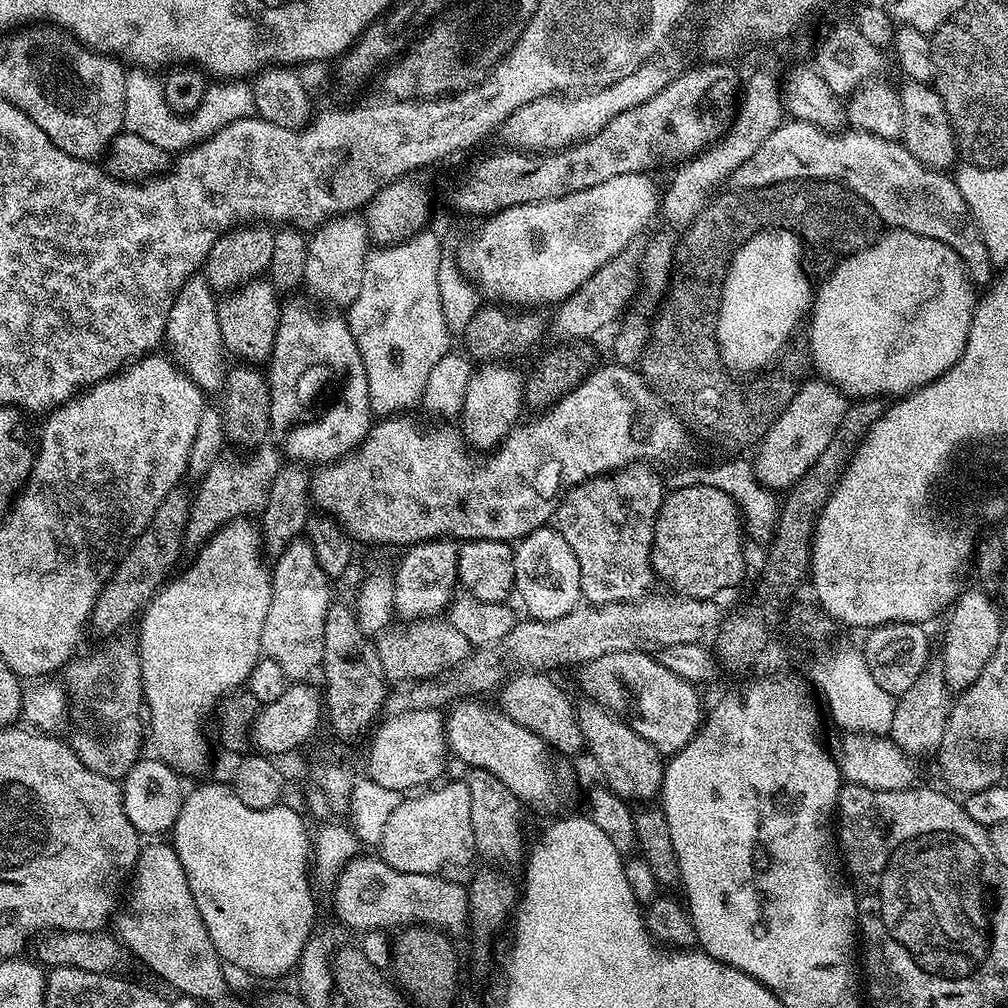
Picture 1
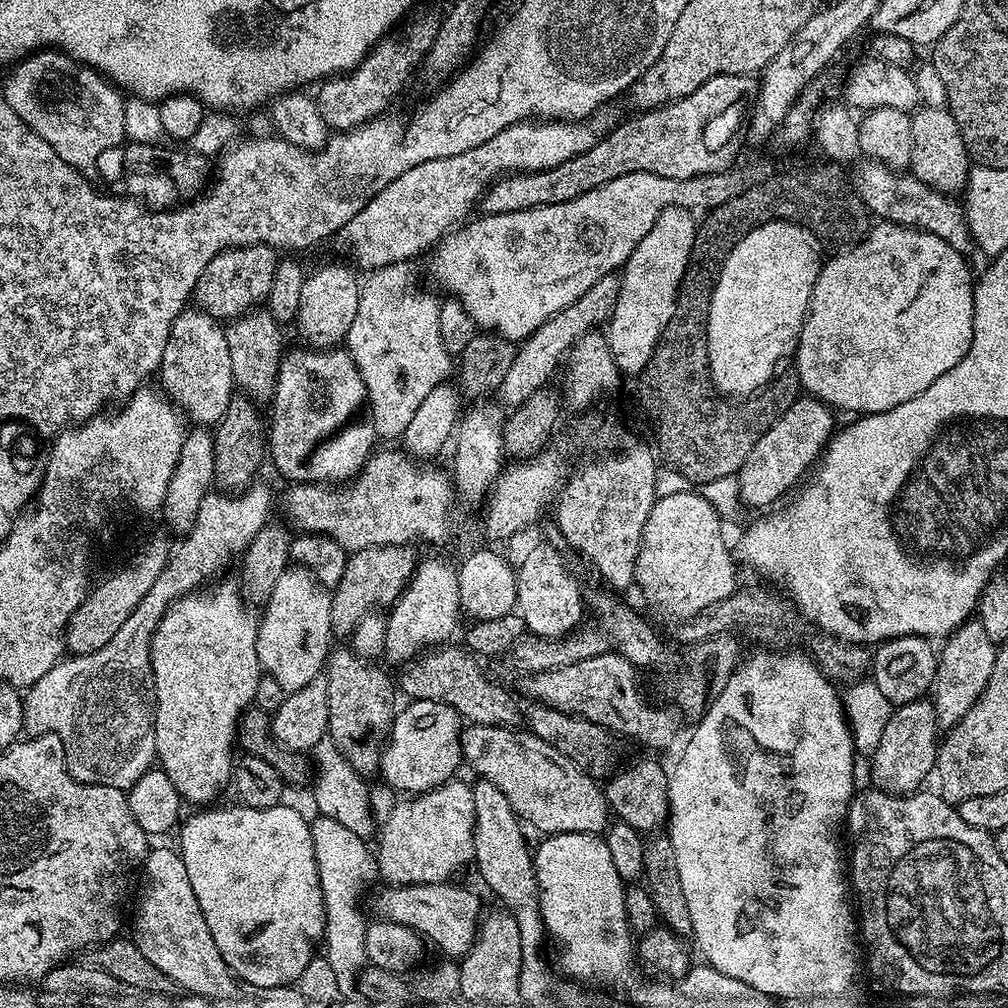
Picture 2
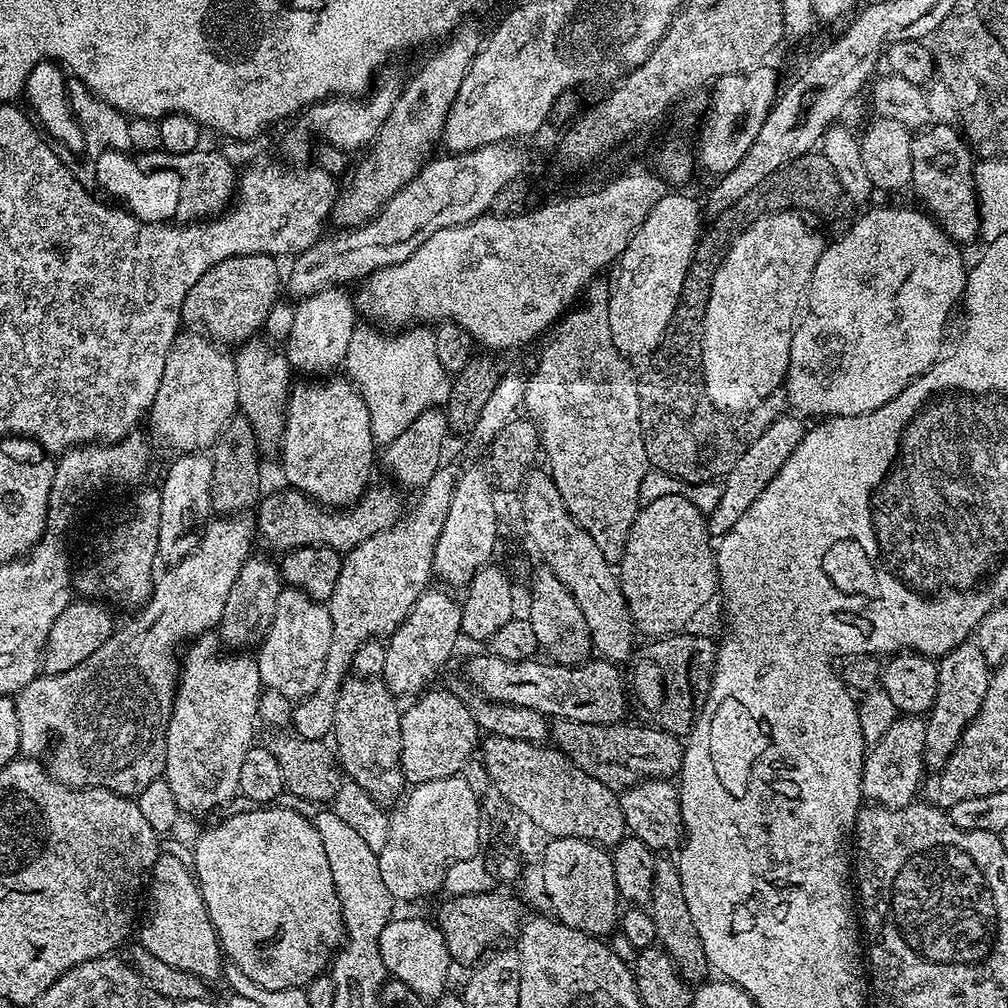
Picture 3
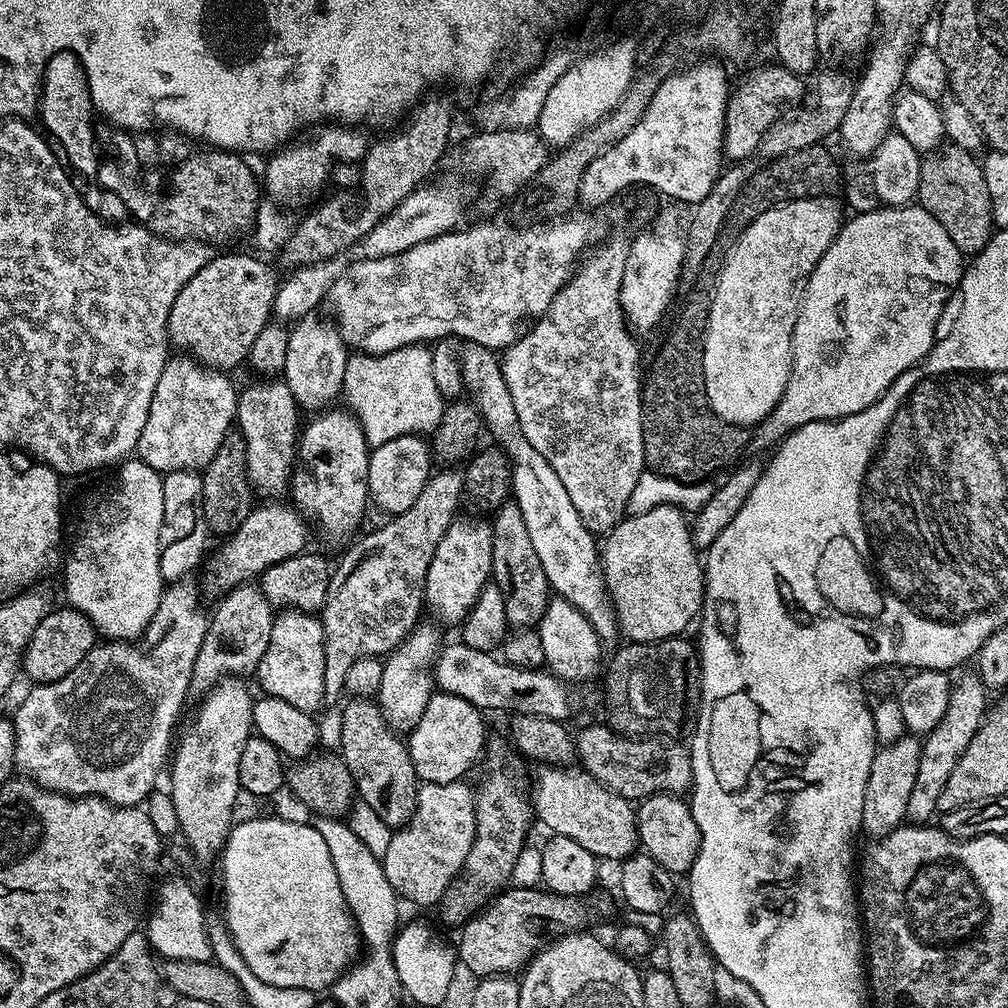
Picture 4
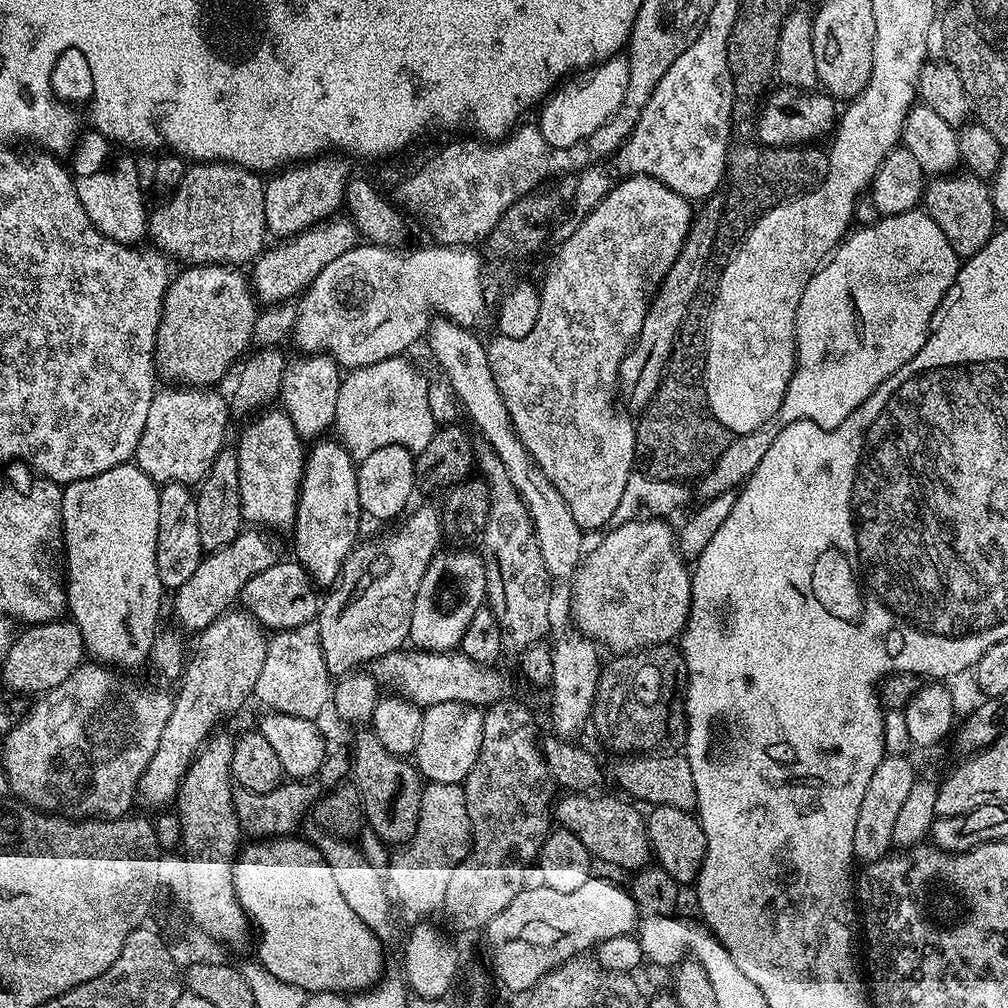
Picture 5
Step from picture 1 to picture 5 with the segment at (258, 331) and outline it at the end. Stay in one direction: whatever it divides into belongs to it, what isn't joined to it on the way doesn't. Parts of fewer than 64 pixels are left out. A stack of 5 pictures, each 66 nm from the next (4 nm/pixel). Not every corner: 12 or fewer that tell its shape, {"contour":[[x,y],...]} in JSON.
{"contour":[[280,406],[235,445],[245,521],[296,523],[305,441]]}

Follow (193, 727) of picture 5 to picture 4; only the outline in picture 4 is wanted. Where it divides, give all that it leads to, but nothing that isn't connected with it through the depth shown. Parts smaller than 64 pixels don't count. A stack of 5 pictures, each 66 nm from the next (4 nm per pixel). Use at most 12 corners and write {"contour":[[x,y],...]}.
{"contour":[[239,584],[211,613],[192,688],[255,673],[274,609]]}

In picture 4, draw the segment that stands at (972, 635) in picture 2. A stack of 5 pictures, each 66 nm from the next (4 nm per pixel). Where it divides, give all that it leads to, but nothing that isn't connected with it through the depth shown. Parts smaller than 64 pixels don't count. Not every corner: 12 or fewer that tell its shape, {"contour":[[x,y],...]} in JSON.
{"contour":[[972,670],[955,677],[942,722],[920,745],[906,802],[913,824],[937,815],[938,794],[989,711]]}

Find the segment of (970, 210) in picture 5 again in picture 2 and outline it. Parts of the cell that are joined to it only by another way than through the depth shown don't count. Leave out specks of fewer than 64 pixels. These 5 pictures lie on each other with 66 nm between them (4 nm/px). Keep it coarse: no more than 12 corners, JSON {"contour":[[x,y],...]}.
{"contour":[[952,113],[911,117],[911,175],[963,191],[972,163]]}

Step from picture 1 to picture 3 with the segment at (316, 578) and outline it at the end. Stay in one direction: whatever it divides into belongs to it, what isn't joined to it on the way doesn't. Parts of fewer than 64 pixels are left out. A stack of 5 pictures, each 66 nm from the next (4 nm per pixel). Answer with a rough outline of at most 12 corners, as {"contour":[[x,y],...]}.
{"contour":[[281,587],[255,653],[261,685],[293,702],[322,679],[330,614]]}

